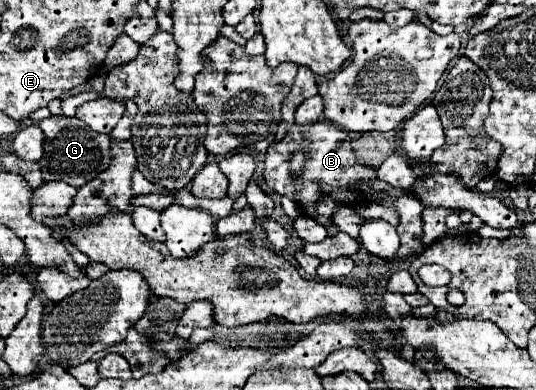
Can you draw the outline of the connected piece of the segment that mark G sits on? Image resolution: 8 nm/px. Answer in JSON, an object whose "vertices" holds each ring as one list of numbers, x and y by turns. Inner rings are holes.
{"vertices":[[51,115,39,121,39,127,45,133,45,143,43,143,45,153,39,159,43,181,65,181,73,187,81,187,107,167,109,135,95,133,81,119,65,117,65,115]]}

